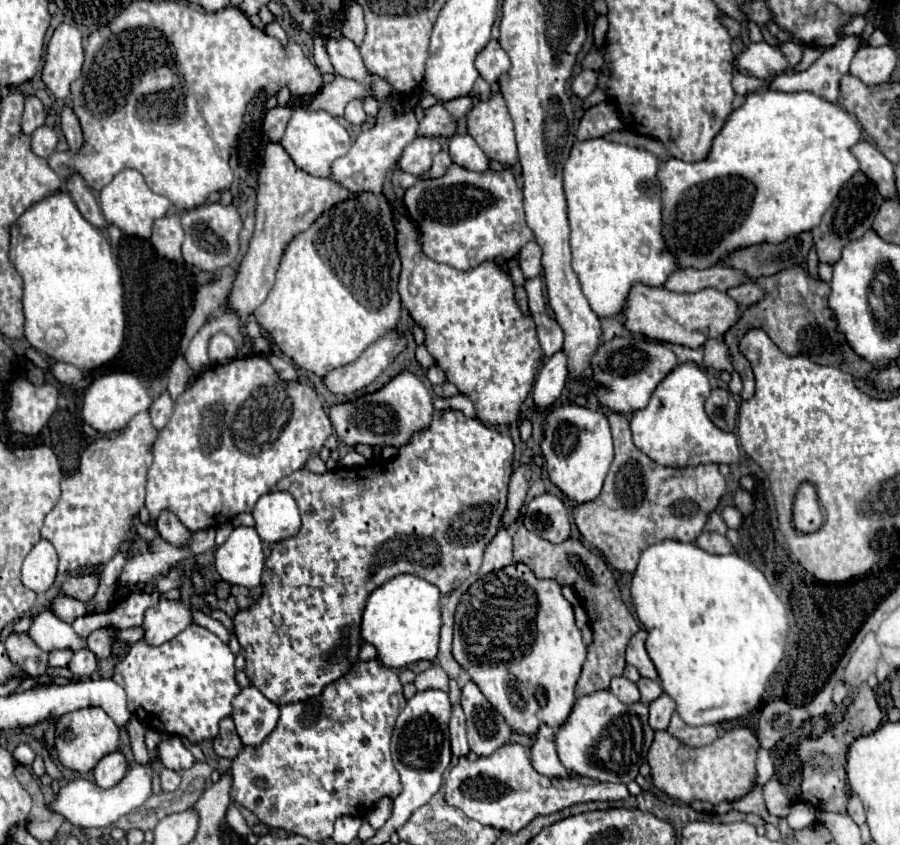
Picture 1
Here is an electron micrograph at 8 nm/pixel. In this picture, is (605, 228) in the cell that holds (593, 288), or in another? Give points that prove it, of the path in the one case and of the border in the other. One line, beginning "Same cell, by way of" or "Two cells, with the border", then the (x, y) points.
Same cell, by way of (598, 259)

